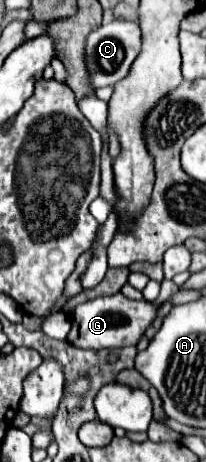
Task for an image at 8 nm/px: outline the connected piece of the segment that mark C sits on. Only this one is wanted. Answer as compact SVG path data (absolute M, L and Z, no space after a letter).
M124 20L102 22L96 30L92 30L88 34L86 44L84 44L90 84L94 88L114 86L118 80L122 80L128 74L130 64L134 62L138 50L140 50L140 26L138 26L138 22L124 22Z

